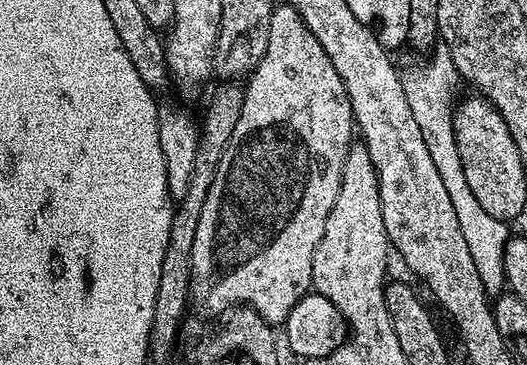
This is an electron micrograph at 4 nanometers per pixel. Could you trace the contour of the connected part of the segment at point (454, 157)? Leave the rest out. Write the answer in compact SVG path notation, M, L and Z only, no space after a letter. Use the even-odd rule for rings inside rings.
M443 46L425 59L429 58L430 60L425 60L422 64L409 64L400 69L403 94L407 96L411 114L415 114L415 122L423 134L423 142L427 142L427 151L430 152L439 174L443 174L447 194L451 194L455 214L459 217L463 238L471 249L475 270L479 270L479 278L483 278L485 291L497 294L506 287L503 256L511 235L510 225L499 218L491 218L491 214L487 214L487 210L479 206L475 194L471 194L471 186L467 186L467 177L463 175L463 162L459 160L459 146L455 142L453 129L453 109L458 99L457 84L459 85L457 67L453 65L451 54Z

